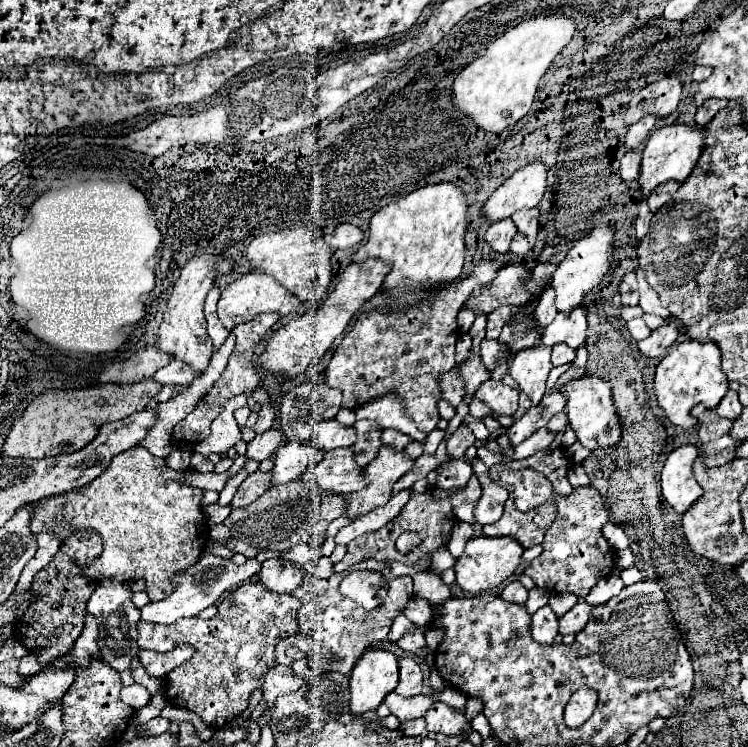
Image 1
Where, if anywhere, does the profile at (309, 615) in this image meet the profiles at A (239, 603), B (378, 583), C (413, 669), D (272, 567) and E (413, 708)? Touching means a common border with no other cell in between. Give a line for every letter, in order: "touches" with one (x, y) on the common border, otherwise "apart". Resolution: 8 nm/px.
A: touches (297, 610)
B: touches (357, 602)
C: apart
D: touches (298, 585)
E: apart

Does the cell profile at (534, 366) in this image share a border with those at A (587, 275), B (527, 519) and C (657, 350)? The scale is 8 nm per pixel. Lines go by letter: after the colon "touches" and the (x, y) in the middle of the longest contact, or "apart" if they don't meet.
A: apart
B: apart
C: apart

